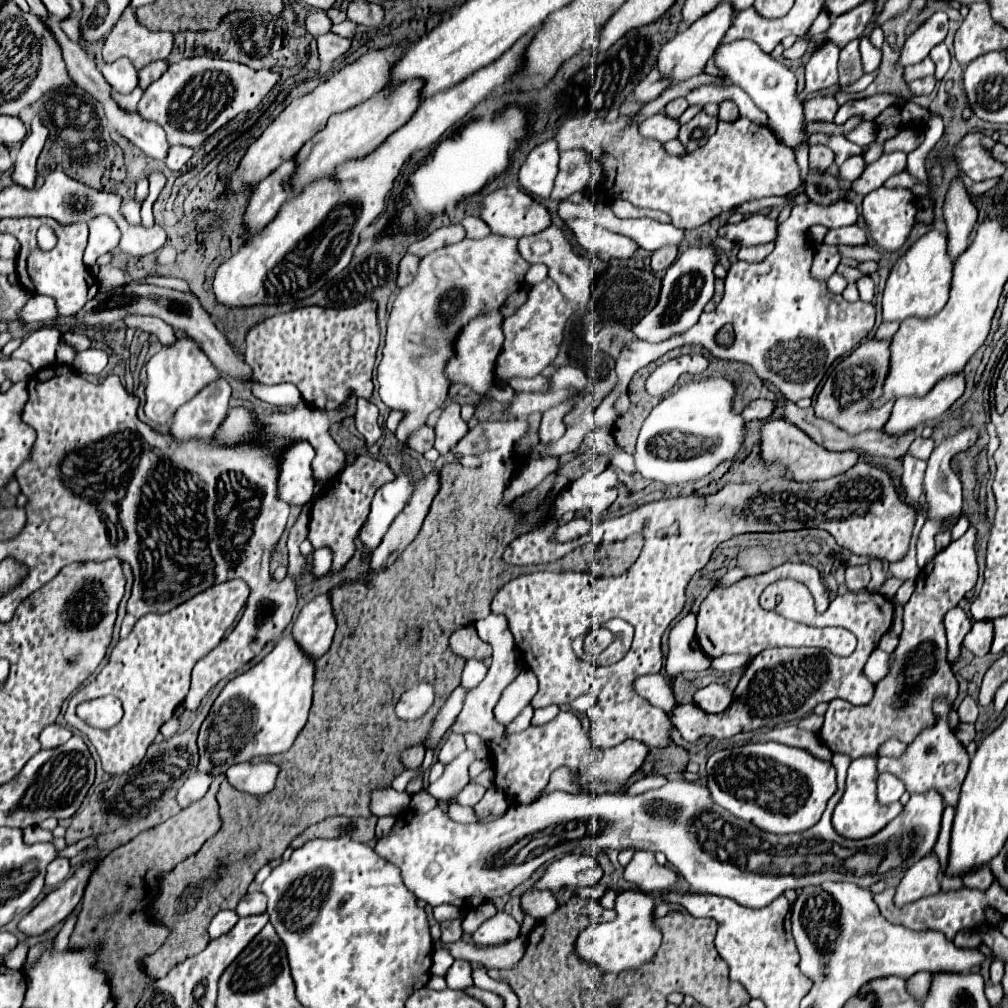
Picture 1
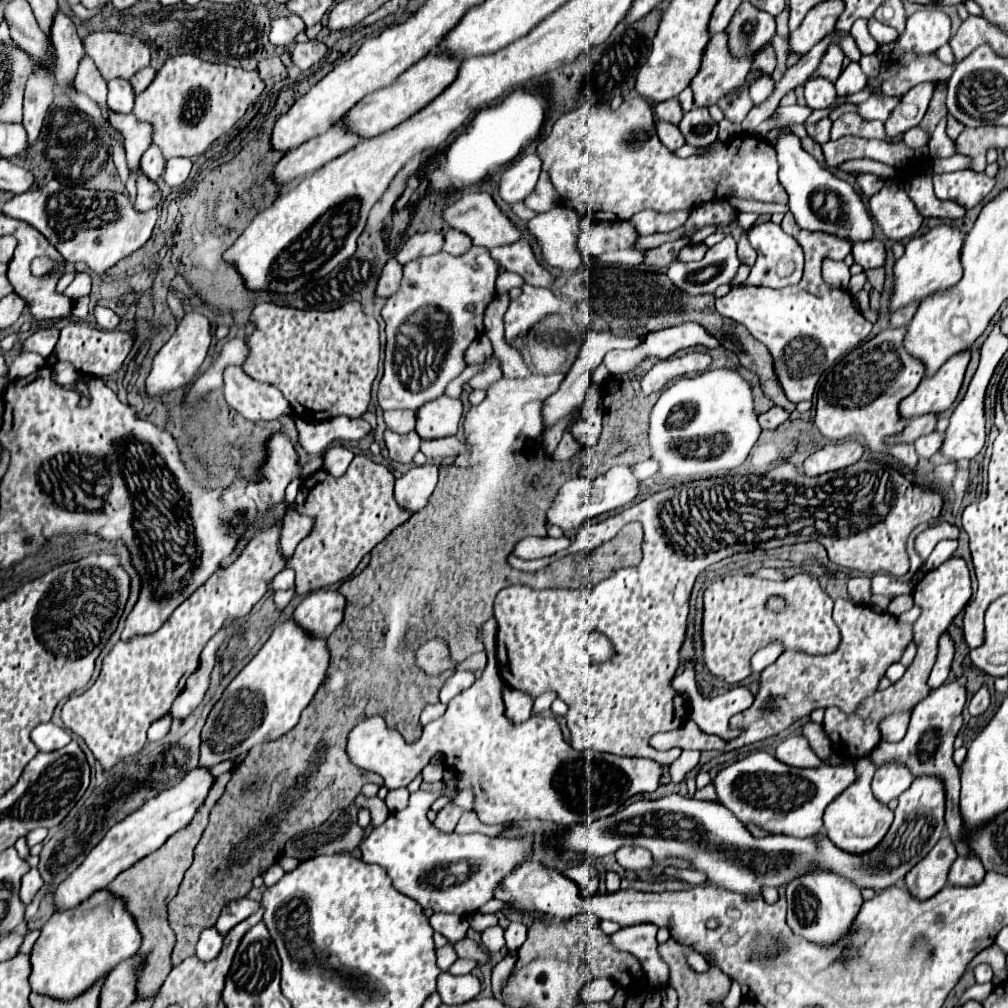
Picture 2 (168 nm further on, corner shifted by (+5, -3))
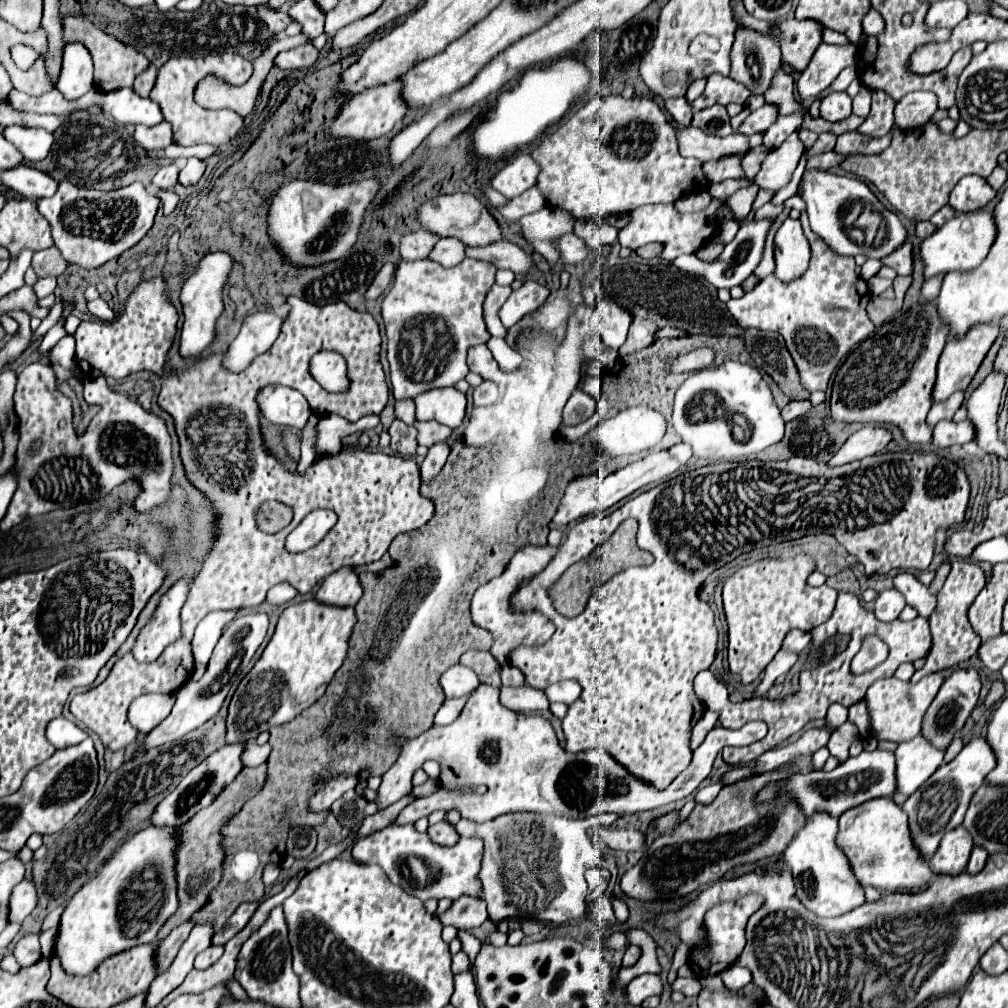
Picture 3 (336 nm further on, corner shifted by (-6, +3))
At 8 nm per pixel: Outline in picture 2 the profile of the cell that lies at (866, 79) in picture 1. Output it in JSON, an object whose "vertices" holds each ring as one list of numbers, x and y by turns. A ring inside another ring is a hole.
{"vertices":[[794,104,794,106,780,106,774,114,772,114,772,118,768,118,766,122,762,122,754,132,750,132,750,134,756,134,756,136,766,136,770,130,774,130,774,128,782,128,782,126,786,126,786,124,802,124,808,116,812,114,812,110,808,108,808,106,798,106,798,104]]}

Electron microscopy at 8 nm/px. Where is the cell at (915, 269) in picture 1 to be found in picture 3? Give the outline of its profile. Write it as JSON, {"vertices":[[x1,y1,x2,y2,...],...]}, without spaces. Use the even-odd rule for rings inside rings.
{"vertices":[[969,212,957,214,941,228,935,230,929,238,921,242,921,260,923,260,923,276,925,280,943,274,943,272,971,272,985,260,991,244,993,244,993,214,991,212]]}

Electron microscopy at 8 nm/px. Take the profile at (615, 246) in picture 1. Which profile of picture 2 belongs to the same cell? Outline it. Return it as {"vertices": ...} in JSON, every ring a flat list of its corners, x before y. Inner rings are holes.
{"vertices":[[556,206,544,214,534,216,526,228,536,238,540,254,550,268,574,272,582,264,582,256,576,250,580,226,578,214,574,210]]}

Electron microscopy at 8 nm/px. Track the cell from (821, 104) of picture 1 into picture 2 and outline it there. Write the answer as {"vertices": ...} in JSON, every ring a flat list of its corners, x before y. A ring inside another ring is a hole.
{"vertices":[[822,118,818,124,812,124,806,128,808,136,814,138,818,144,824,144,830,140,830,126,832,126,832,120,830,118]]}

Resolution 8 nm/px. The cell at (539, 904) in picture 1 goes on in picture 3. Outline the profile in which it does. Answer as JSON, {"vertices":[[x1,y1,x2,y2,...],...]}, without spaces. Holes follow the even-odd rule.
{"vertices":[[461,896,461,900,455,900,453,906,449,908,449,912,439,916,441,922,447,926,455,926,471,930,475,926,481,926,483,920,487,920,487,904,483,900,471,898,471,896]]}

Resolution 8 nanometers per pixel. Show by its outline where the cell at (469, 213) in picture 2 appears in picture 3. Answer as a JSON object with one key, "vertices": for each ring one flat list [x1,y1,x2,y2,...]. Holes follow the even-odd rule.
{"vertices":[[451,194,451,196,437,196,429,202,425,202,419,208,419,222,425,230,431,230,439,236,455,236,463,240,467,246,487,246,493,242,499,242,503,238,501,226,495,220,495,216,489,212,487,204,473,196,473,194]]}

